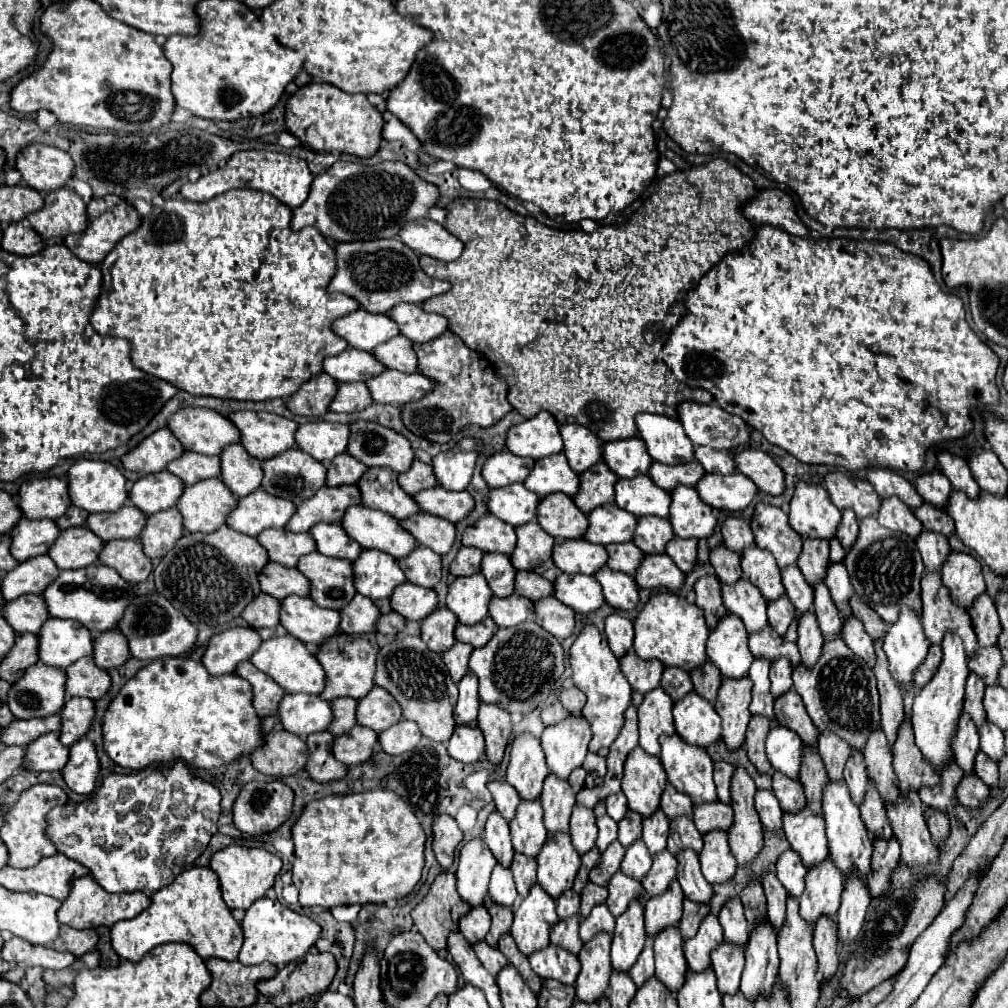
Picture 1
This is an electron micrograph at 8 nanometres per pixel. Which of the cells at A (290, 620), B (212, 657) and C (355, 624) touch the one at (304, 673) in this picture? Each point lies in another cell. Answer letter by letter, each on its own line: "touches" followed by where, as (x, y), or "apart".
A: touches (298, 639)
B: touches (257, 650)
C: apart

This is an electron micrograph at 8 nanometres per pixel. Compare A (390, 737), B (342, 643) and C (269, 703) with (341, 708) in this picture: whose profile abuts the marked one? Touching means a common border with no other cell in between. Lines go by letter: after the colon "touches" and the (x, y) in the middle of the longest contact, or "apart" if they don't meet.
A: apart
B: touches (345, 696)
C: apart

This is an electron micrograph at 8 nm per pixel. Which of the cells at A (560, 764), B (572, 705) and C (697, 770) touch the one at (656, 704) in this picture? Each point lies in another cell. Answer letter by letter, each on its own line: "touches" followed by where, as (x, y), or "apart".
A: apart
B: apart
C: touches (660, 743)

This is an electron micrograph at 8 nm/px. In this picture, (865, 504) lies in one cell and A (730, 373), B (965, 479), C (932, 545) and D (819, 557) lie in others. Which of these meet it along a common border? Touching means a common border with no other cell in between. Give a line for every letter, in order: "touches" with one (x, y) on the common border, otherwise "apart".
A: touches (844, 471)
B: apart
C: apart
D: apart

